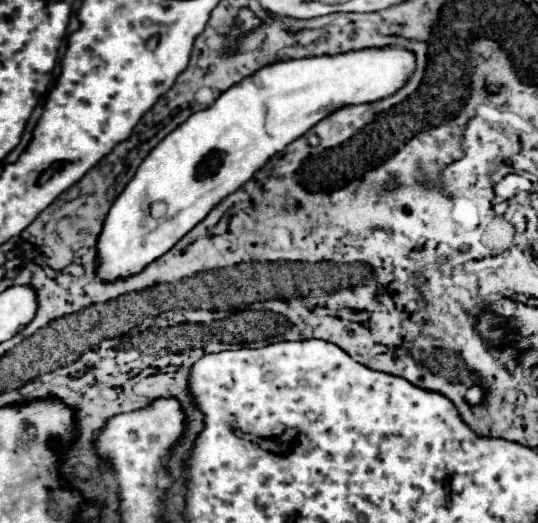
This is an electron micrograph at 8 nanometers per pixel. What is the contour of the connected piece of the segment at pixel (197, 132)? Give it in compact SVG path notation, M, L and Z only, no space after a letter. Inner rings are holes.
M371 47L359 51L345 51L339 55L321 55L305 59L289 59L281 63L271 63L261 71L249 75L241 83L233 85L229 91L221 93L215 103L207 109L193 113L183 125L171 131L139 165L135 177L127 183L123 193L115 199L103 231L99 235L99 277L103 281L115 281L139 273L145 265L153 263L157 257L167 253L183 235L187 235L197 223L209 215L227 195L243 187L255 171L259 171L275 153L283 151L289 143L303 137L321 119L329 117L345 105L375 103L395 95L409 75L415 71L415 53L403 47ZM163 201L167 211L161 217L151 215L151 205Z

